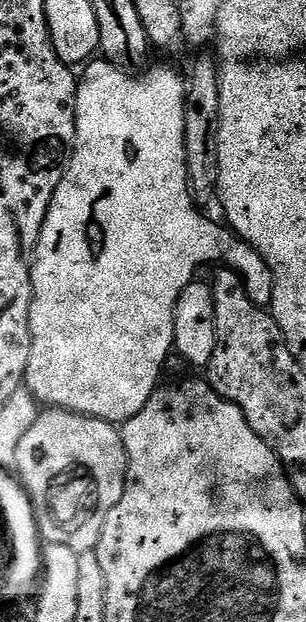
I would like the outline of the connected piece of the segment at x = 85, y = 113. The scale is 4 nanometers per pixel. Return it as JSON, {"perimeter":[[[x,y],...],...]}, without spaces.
{"perimeter":[[[93,60],[80,71],[77,84],[77,119],[75,136],[71,153],[67,158],[64,174],[55,188],[55,196],[49,205],[37,248],[31,259],[31,297],[29,299],[29,328],[31,330],[31,356],[25,369],[23,379],[28,391],[37,402],[45,408],[69,410],[75,414],[86,414],[88,418],[102,418],[105,422],[124,424],[128,418],[135,416],[147,404],[162,381],[161,369],[165,366],[173,350],[173,313],[177,307],[183,288],[198,277],[197,269],[201,265],[209,266],[212,262],[221,262],[234,273],[241,276],[245,291],[254,306],[269,308],[273,305],[273,277],[271,268],[259,256],[259,252],[240,248],[234,254],[235,238],[227,232],[224,225],[209,226],[209,222],[200,214],[198,203],[189,190],[187,164],[185,163],[185,88],[186,79],[181,78],[169,66],[150,65],[144,72],[134,76],[124,70],[118,70],[104,60]]]}

